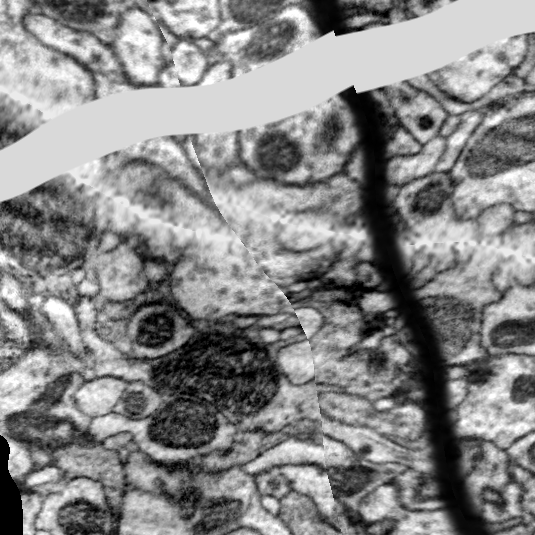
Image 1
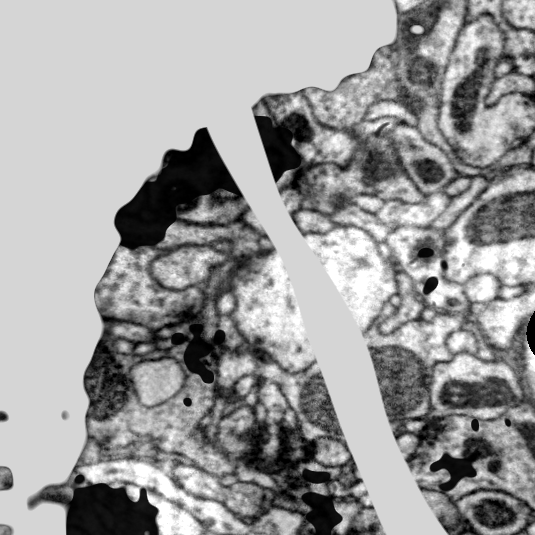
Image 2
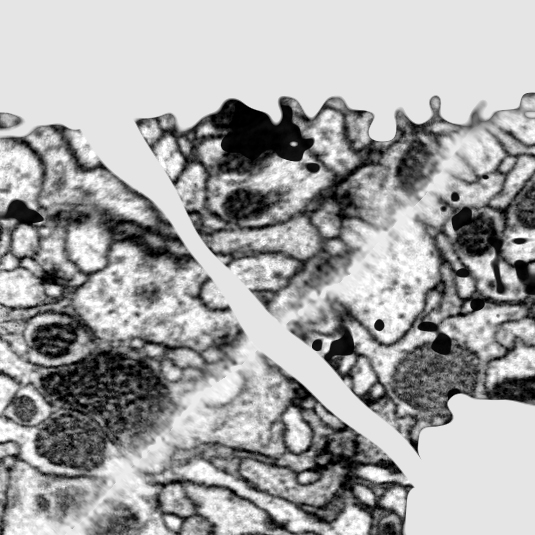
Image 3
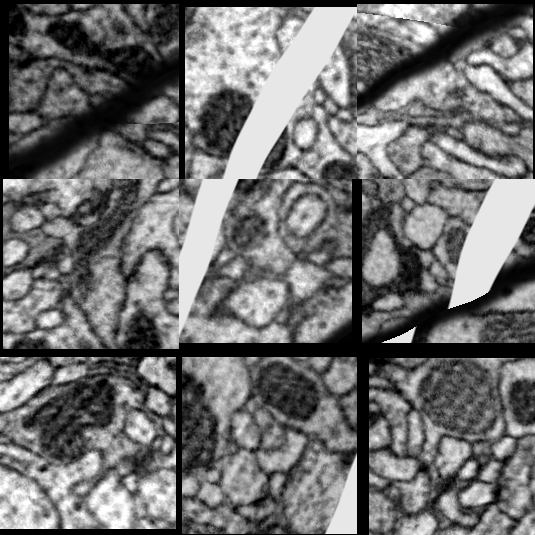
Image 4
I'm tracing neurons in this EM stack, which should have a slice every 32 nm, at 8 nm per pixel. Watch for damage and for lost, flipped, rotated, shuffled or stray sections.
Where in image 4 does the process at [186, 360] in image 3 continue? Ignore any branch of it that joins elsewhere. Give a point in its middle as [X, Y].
[422, 34]

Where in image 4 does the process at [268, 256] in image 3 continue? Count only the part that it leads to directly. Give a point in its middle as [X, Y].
[257, 303]

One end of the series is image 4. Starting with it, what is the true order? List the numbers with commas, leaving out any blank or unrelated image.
4, 2, 1, 3

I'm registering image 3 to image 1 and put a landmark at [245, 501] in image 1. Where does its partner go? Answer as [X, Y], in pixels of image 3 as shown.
[144, 516]

